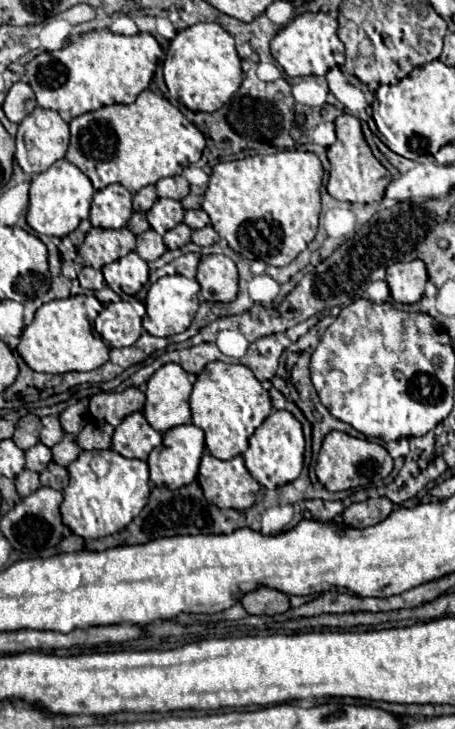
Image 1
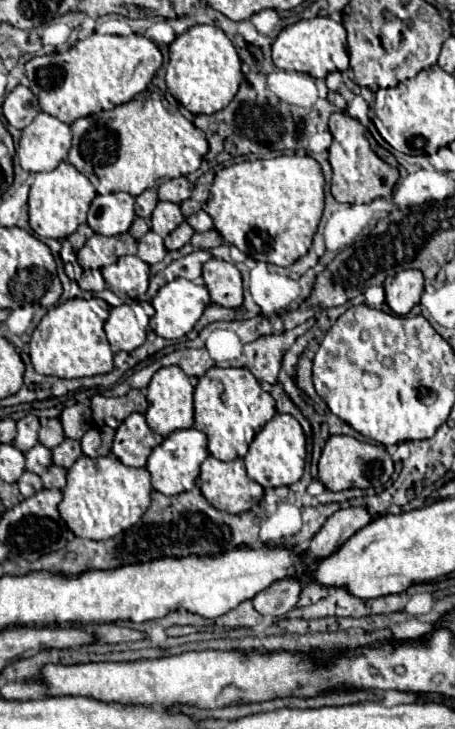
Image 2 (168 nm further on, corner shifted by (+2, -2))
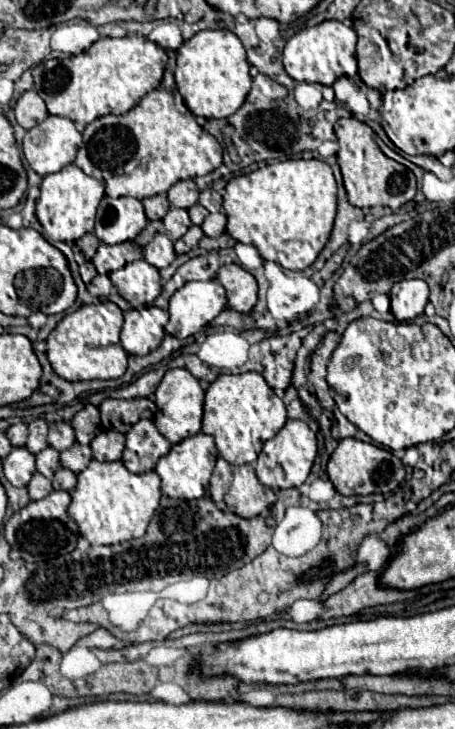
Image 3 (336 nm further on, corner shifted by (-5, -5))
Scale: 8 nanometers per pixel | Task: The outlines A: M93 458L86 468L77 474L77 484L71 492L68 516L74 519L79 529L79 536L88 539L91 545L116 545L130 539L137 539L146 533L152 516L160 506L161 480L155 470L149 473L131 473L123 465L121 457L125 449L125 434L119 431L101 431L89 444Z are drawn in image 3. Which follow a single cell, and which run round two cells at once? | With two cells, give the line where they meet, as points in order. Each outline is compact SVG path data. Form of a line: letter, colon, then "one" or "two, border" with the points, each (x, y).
A: two, border (92, 458), (101, 461), (120, 460)

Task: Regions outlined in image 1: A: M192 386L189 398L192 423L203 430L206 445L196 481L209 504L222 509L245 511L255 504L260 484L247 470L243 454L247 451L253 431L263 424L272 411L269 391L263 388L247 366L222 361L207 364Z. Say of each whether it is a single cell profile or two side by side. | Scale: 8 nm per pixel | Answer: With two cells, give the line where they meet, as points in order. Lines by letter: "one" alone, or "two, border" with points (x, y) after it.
A: two, border (206, 451), (220, 459), (229, 459), (237, 454), (242, 455)

